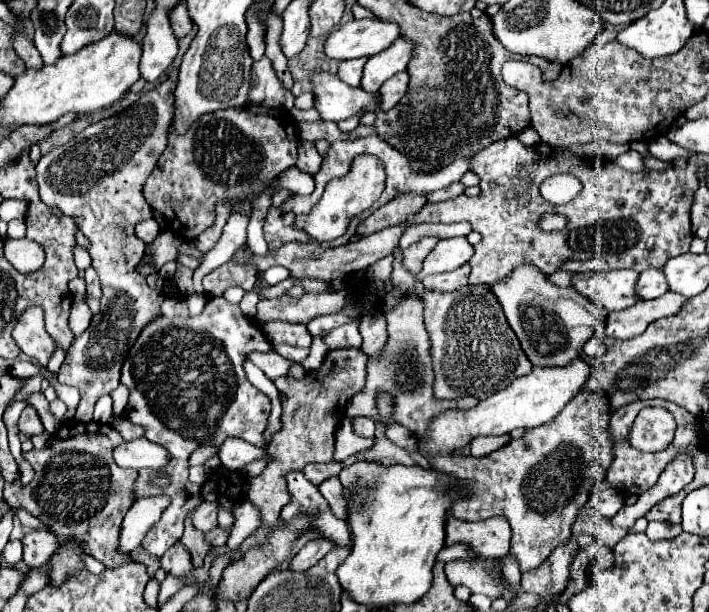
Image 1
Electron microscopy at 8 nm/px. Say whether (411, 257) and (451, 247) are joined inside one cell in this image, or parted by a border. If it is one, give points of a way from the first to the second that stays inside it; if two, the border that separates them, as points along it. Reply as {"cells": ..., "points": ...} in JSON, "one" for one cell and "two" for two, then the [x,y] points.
{"cells":"two","points":[[415,277],[422,271],[424,260],[428,257],[428,254],[430,254],[430,252],[434,250],[436,244],[438,244],[439,242],[439,239]]}

